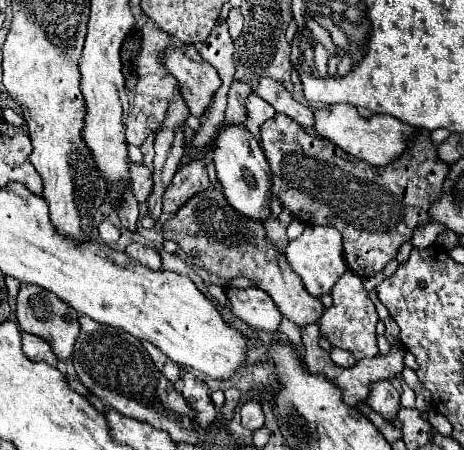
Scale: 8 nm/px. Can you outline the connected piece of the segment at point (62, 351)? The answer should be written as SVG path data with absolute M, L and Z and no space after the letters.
M22 285L20 293L16 297L16 317L18 325L22 331L38 335L50 343L52 351L60 361L68 361L70 355L74 353L74 343L80 333L80 323L78 323L78 313L66 305L62 299L58 299L54 293L38 287L38 285Z

